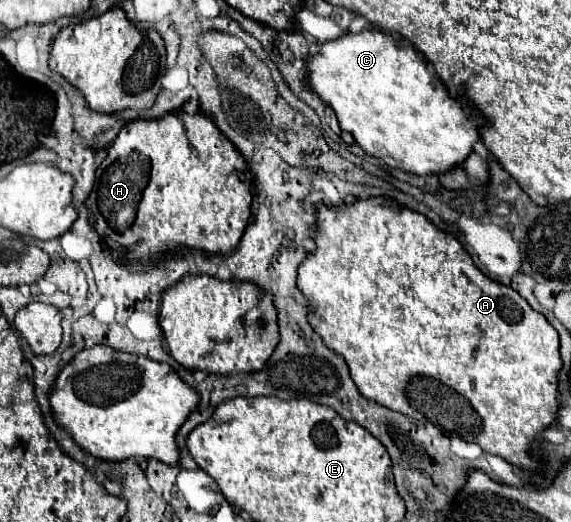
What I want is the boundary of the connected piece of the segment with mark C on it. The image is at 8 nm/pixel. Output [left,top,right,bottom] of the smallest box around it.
[308,31,486,177]

